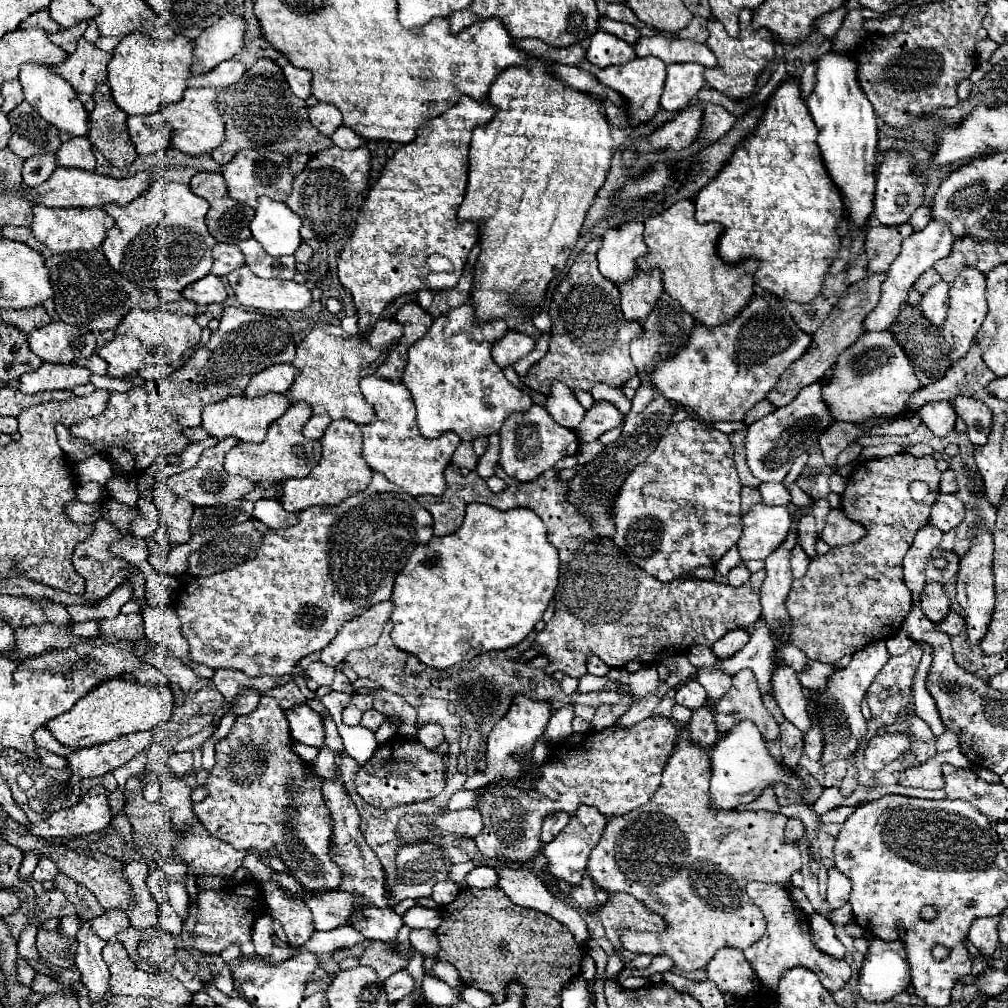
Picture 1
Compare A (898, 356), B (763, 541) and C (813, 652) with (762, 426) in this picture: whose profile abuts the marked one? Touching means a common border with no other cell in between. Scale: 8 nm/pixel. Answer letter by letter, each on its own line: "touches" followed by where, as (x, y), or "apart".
A: touches (825, 401)
B: apart
C: apart

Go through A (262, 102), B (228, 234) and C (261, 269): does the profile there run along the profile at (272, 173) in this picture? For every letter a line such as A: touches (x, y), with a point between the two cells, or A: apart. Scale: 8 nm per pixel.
A: touches (257, 148)
B: touches (231, 196)
C: apart

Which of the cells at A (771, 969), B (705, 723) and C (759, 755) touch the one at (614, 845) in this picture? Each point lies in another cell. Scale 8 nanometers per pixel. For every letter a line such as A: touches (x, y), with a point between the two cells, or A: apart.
A: touches (758, 906)
B: touches (694, 739)
C: touches (709, 785)

